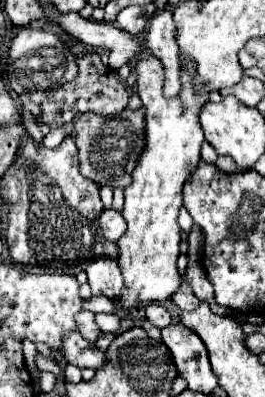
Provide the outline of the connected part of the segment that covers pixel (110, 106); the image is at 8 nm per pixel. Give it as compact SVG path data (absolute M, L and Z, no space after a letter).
M87 53L85 57L79 59L79 75L59 87L55 95L41 105L41 117L39 121L47 125L65 125L77 117L77 113L99 113L99 115L117 115L125 109L129 99L129 91L125 83L117 77L117 71L109 69L107 65L101 63L101 57L97 53Z

